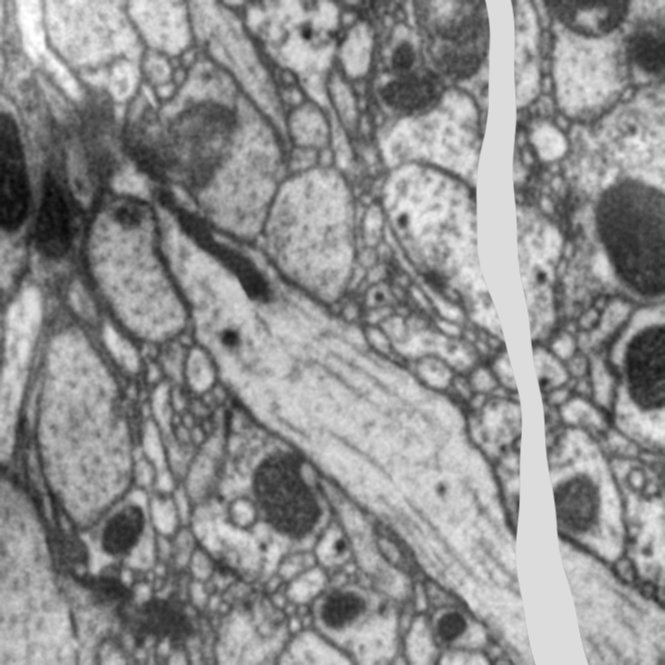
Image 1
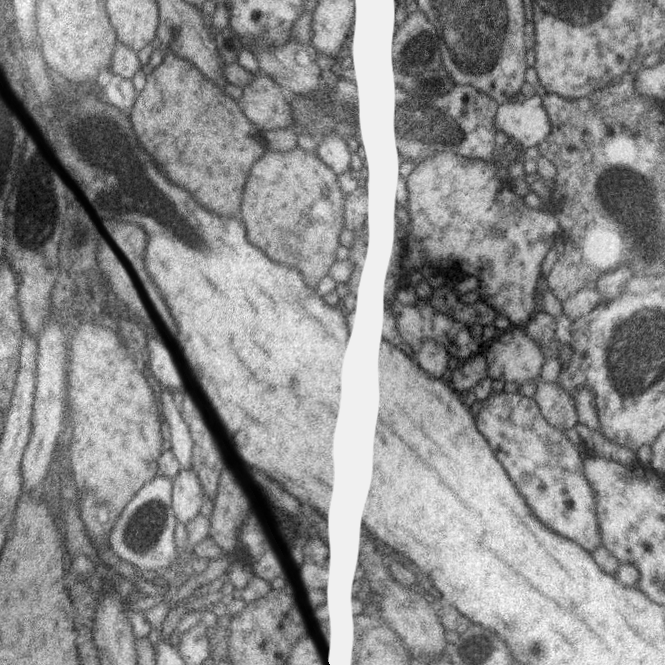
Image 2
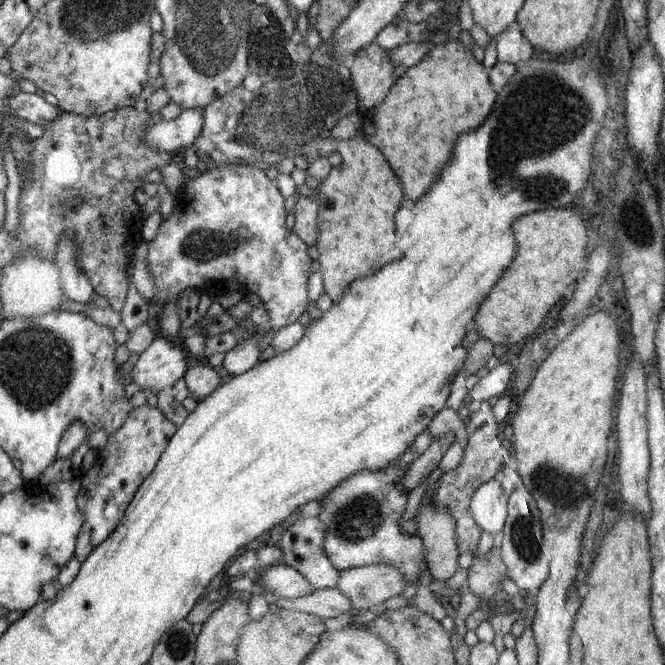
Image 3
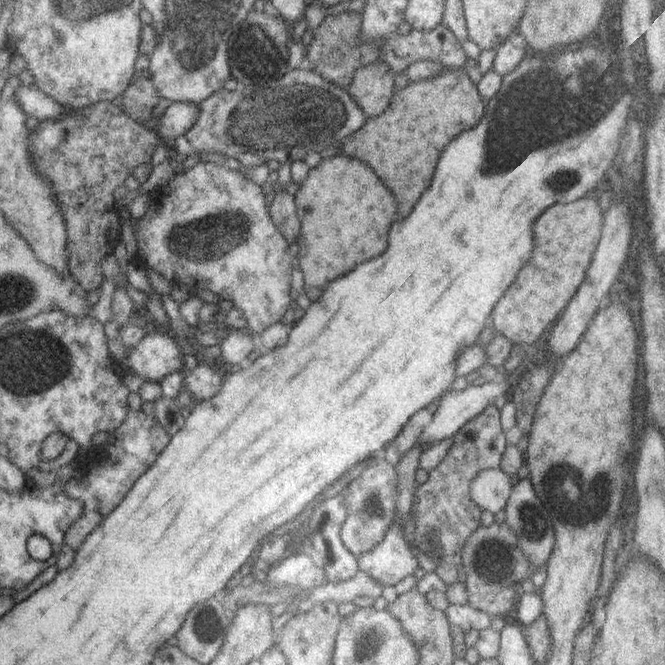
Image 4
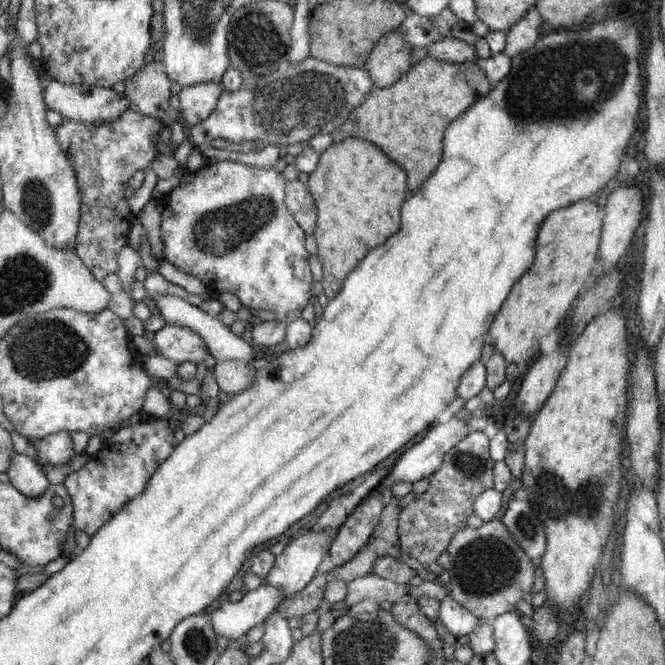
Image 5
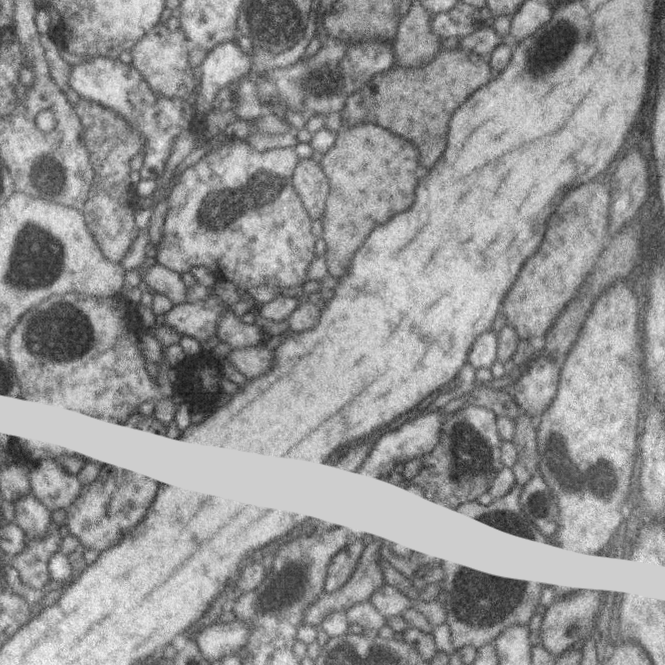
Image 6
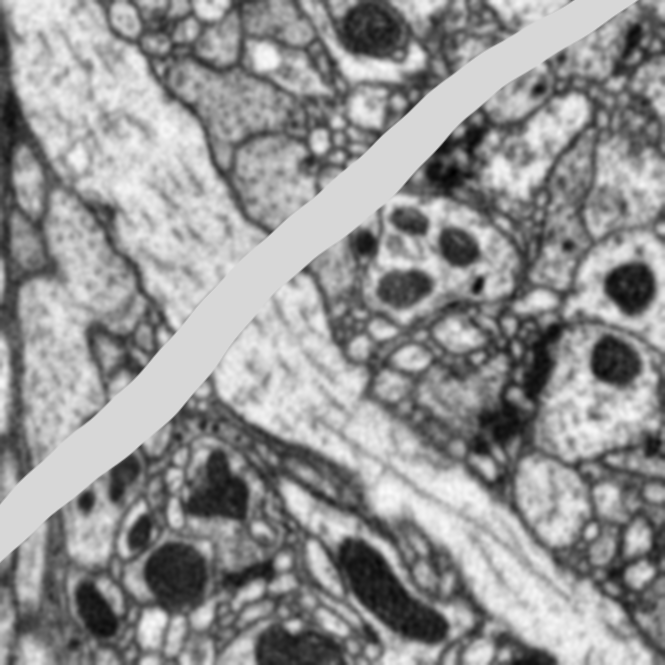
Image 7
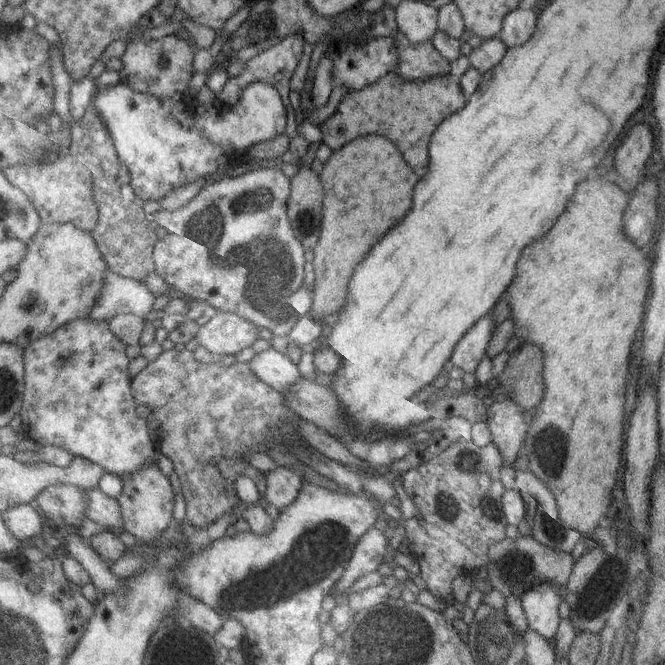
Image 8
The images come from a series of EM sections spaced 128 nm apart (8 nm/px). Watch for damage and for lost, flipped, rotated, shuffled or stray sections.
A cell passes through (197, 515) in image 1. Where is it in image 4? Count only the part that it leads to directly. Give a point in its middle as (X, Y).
(371, 501)

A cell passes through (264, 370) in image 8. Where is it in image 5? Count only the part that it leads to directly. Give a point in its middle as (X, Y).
(226, 346)

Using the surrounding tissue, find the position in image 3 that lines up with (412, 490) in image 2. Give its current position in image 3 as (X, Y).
(237, 484)

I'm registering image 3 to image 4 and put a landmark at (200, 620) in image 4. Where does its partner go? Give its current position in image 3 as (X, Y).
(175, 639)

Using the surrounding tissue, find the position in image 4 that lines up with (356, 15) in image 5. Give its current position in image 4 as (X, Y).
(354, 33)

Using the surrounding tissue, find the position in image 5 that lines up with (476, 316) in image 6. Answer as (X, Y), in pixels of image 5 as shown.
(473, 342)

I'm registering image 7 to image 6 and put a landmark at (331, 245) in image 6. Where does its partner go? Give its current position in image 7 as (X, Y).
(351, 282)

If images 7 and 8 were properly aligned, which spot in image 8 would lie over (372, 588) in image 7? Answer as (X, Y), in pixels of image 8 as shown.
(321, 555)

